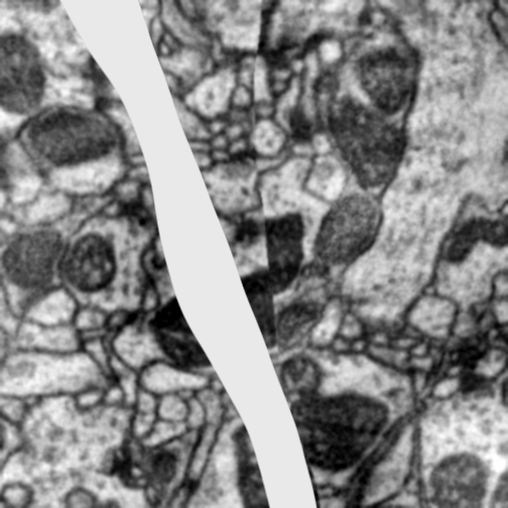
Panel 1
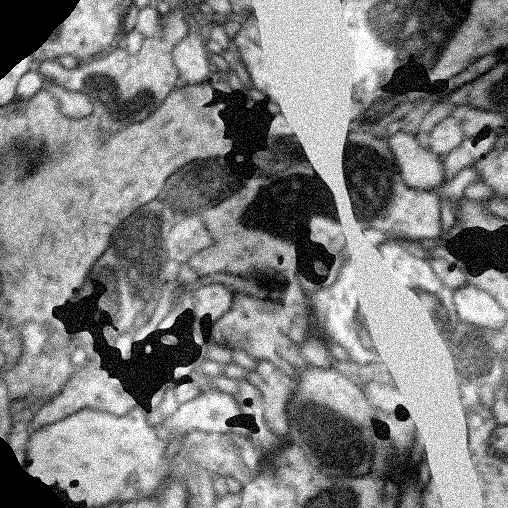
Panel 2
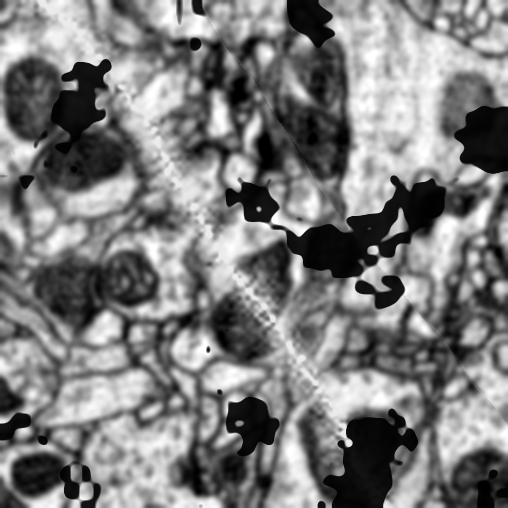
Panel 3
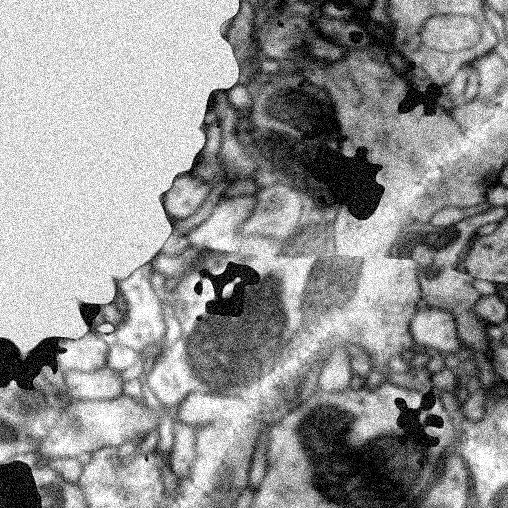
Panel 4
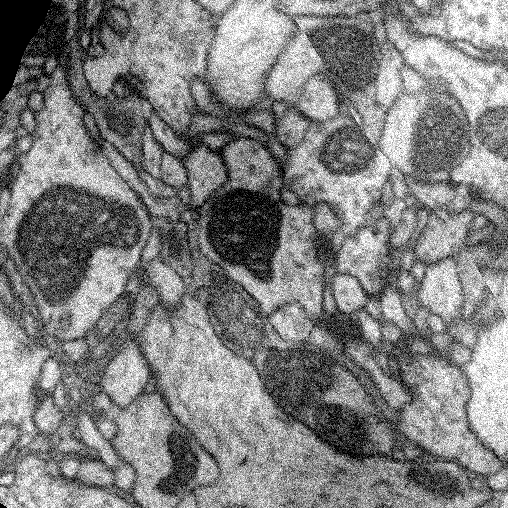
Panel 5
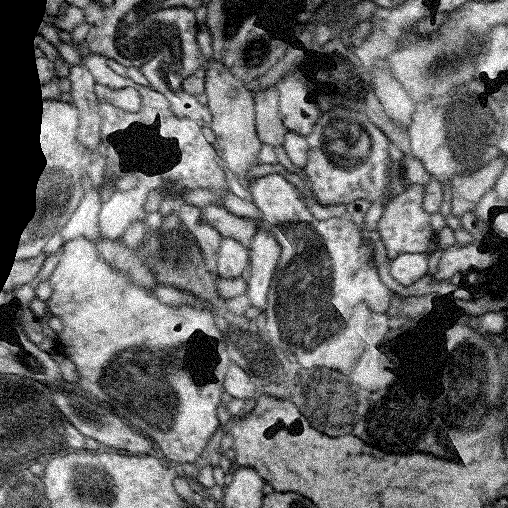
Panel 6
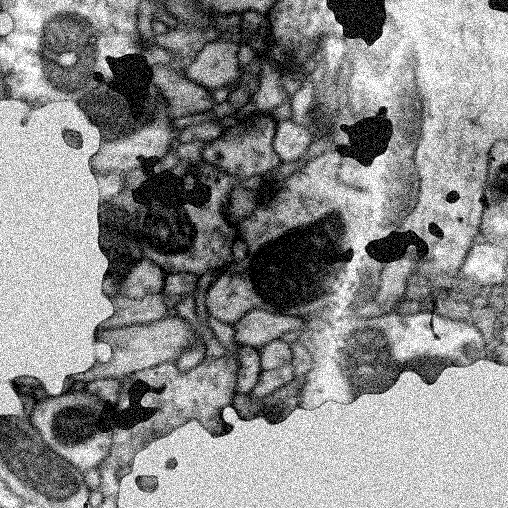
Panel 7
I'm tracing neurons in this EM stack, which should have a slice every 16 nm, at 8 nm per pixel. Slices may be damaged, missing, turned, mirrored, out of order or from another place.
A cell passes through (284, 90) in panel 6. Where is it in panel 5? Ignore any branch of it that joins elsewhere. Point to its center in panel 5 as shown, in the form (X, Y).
(317, 103)

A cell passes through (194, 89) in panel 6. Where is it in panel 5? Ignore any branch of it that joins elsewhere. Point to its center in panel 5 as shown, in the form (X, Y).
(216, 0)

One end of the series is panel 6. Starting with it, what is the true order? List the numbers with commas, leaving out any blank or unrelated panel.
6, 4, 2, 1, 3, 7, 5

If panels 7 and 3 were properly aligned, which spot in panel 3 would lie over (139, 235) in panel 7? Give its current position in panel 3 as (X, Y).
(102, 284)

